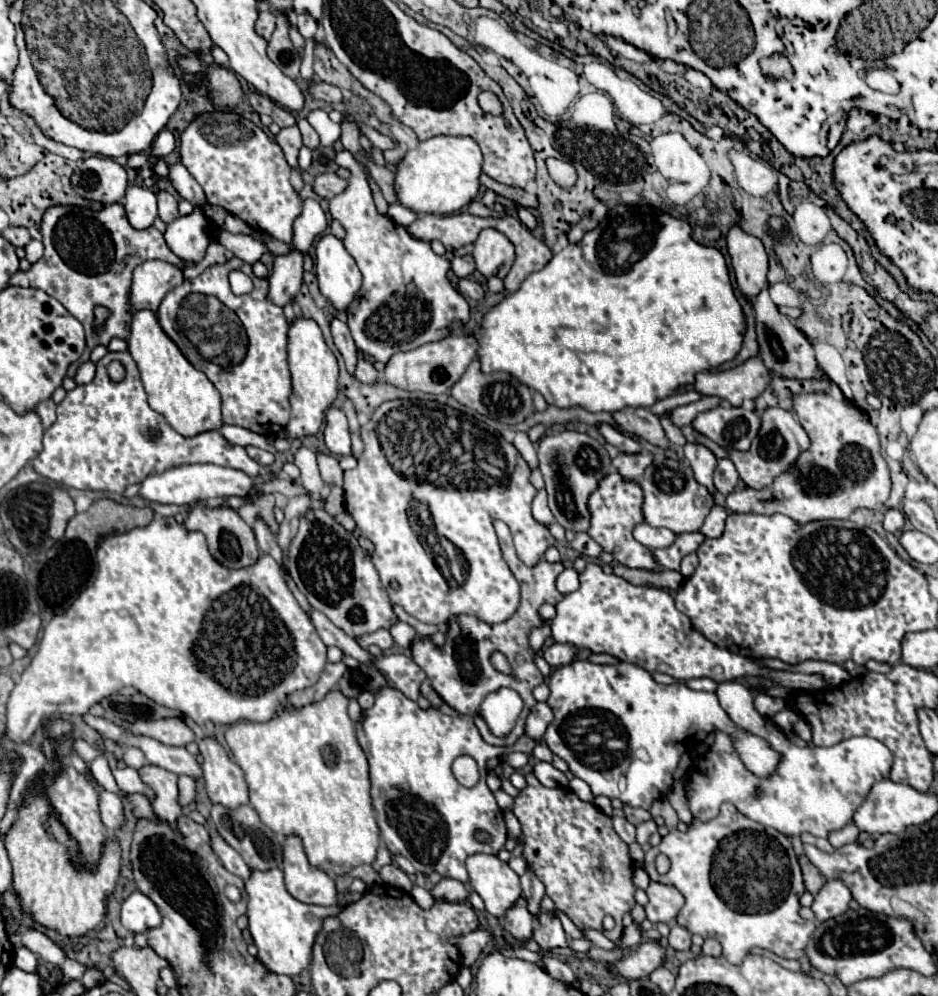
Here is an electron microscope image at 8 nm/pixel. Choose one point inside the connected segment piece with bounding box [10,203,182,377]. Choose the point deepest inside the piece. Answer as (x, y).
(89, 256)

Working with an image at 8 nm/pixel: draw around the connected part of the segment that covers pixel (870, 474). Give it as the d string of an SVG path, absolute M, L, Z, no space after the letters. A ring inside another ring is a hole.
M814 391L814 393L798 393L792 395L794 411L804 427L804 431L810 437L810 449L798 457L798 465L794 469L782 473L770 489L742 489L734 491L726 497L726 507L734 513L784 513L788 517L794 517L798 523L808 521L820 521L820 519L848 519L848 515L854 509L868 507L868 509L882 509L884 501L890 495L890 469L882 457L880 437L876 425L868 419L868 415L858 409L854 403L850 403L842 395L832 395L826 391Z

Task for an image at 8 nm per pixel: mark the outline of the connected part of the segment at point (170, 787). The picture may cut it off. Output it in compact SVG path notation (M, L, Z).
M146 765L138 773L144 785L154 791L154 799L150 801L154 813L174 825L174 821L182 815L182 807L178 803L178 775L162 771L158 765Z

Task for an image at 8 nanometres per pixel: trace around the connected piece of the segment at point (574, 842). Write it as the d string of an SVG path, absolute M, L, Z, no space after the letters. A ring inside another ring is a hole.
M532 773L526 775L528 787L520 791L514 799L514 815L518 817L524 833L524 857L528 865L534 869L536 877L544 883L546 895L556 903L556 909L564 911L580 929L584 925L602 931L608 939L616 941L622 937L622 917L624 913L632 911L636 905L632 885L632 859L628 855L628 845L616 835L612 827L612 819L604 815L594 803L586 803L576 797L572 789L548 789L544 787ZM610 915L616 921L612 931L602 929L604 917Z

